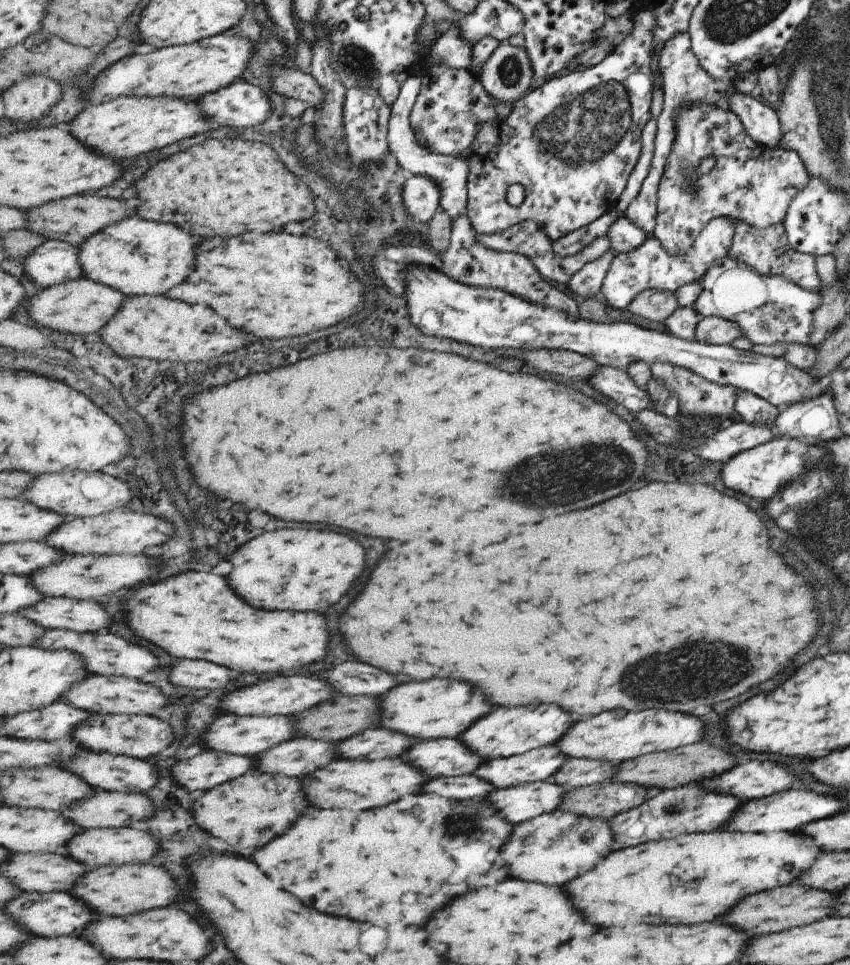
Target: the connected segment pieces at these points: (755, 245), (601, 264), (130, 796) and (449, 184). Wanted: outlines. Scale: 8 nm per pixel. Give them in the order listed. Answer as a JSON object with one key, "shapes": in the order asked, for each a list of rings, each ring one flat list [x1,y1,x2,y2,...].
{"shapes":[[[743,221,735,222,733,242,729,250,730,258,735,259,738,264,751,267,755,272,765,276,779,274,799,288,814,293,821,288,815,268,816,258,813,255,797,252,788,245,782,223,771,225,765,229,758,229]],[[611,248,597,260,590,262,578,272,568,284,571,292,584,296,585,299,601,298,601,292,606,280,609,267,617,255]],[[98,789,90,799,83,799,78,807,68,808,61,814,81,830,129,827,132,822,154,816,154,802,141,793]],[[413,75,403,83,397,102,392,106,392,115,390,118,390,129,388,132,388,141,390,152,398,158,398,163,414,176,429,177,436,182,441,189,440,206,443,207,454,220,459,217,468,216,468,182,470,177,470,164,462,156,438,155,432,153,429,148,425,148,416,137,416,132,412,127,410,116,415,106,415,100,421,92,421,78]]]}

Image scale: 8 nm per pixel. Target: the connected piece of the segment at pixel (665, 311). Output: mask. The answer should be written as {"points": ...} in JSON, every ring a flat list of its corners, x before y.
{"points":[[644,290,640,292,627,310,635,316,643,316,647,320,662,322,669,318,679,308,679,302,674,292,662,290]]}

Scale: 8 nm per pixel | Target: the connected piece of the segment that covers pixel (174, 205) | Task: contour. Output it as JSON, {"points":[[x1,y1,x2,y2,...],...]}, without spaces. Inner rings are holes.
{"points":[[229,136,224,139,207,139,205,138,201,144,196,144,193,148,189,148,187,152,179,152,175,156,171,156,169,160,159,162,155,168,151,167,133,186,136,186,136,198,139,199,137,207,137,215,145,220,157,220,157,222,171,222,171,224,179,224,179,228,191,228,191,232,195,232,201,238,207,236,215,236,215,234,239,234,245,230,257,230,257,232,277,232,283,230,285,224,289,222,301,222,301,220,309,220,315,214,315,198,309,192,309,186,304,183,303,178,300,178,292,171,289,171,285,163,281,160,281,155,270,145,263,141,251,140,243,136]]}

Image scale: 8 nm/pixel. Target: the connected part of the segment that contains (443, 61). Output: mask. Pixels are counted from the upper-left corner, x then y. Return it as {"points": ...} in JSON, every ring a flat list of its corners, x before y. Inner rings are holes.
{"points":[[453,22,452,27,432,46,428,60,431,64,452,69,473,68,474,47,468,44,461,28]]}

